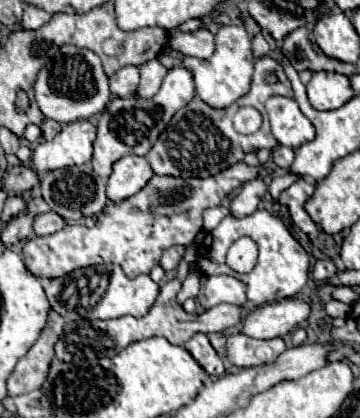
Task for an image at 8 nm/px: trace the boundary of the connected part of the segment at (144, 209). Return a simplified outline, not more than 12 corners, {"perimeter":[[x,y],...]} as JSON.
{"perimeter":[[261,166],[209,178],[153,176],[107,204],[93,228],[27,240],[35,276],[119,264],[149,274],[193,244],[203,212]]}

